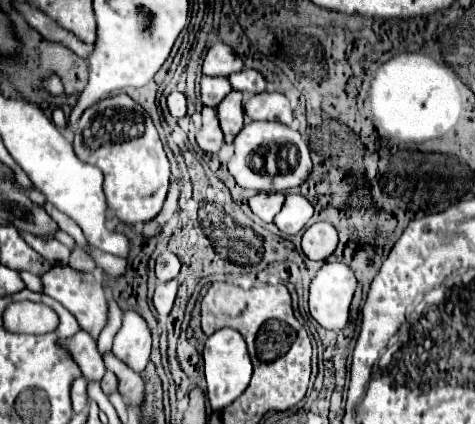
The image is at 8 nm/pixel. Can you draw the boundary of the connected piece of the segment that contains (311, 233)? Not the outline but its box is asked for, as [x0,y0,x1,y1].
[302,222,338,260]

